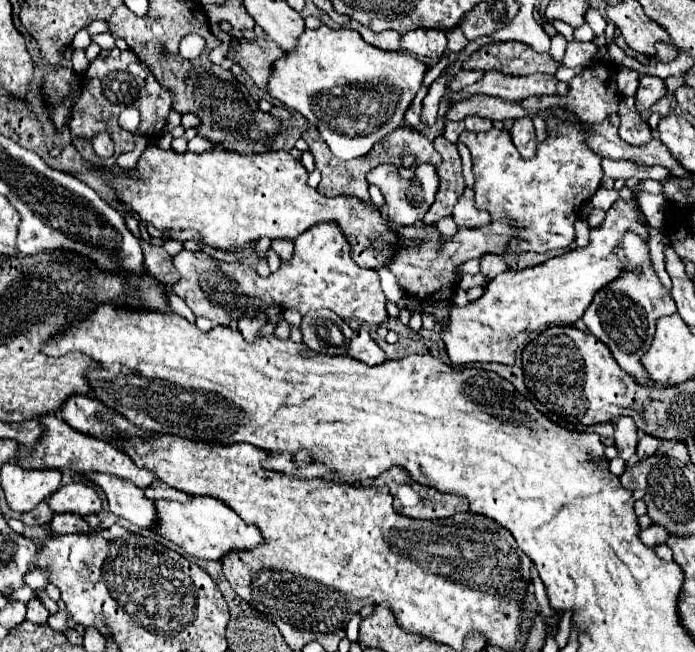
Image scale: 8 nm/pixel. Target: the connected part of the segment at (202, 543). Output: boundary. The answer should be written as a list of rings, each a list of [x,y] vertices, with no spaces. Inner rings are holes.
[[[195,495],[191,497],[187,503],[179,503],[179,501],[171,501],[171,499],[155,499],[153,501],[157,507],[157,525],[151,527],[151,531],[167,541],[173,541],[177,547],[183,547],[183,551],[191,557],[199,557],[199,559],[215,559],[221,561],[221,557],[227,551],[233,549],[255,549],[261,543],[261,531],[255,525],[247,525],[231,507],[227,507],[223,501],[211,497],[211,495]]]

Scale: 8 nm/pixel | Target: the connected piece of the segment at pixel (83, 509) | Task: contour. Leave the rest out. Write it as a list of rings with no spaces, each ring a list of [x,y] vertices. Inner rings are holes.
[[[69,483],[59,487],[59,491],[47,499],[47,505],[53,513],[77,513],[83,517],[101,511],[99,495],[85,483]]]

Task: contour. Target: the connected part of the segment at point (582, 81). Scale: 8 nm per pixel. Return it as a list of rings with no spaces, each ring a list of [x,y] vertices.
[[[595,61],[595,63],[587,65],[579,75],[575,75],[567,85],[569,85],[569,91],[565,95],[529,97],[529,99],[521,101],[521,105],[523,105],[523,109],[533,111],[533,113],[539,113],[549,107],[567,109],[567,111],[575,113],[585,123],[601,123],[603,119],[607,119],[611,113],[617,111],[617,105],[621,99],[619,89],[617,89],[617,65],[607,63],[607,61]]]

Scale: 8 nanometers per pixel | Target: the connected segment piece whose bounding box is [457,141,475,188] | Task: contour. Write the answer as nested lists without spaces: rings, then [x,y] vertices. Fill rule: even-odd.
[[[459,141],[457,143],[457,149],[459,149],[459,155],[461,155],[462,159],[462,174],[465,181],[466,186],[473,187],[475,183],[474,175],[472,172],[472,159],[469,149]]]

